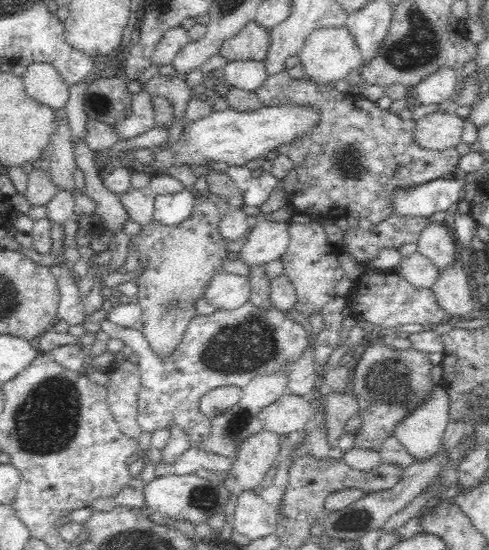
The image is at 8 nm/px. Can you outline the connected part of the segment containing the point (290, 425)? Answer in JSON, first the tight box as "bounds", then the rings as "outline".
{"bounds":[258,394,313,435],"outline":[[[283,394],[277,401],[264,407],[258,415],[263,429],[278,435],[304,432],[313,409],[307,397]]]}

